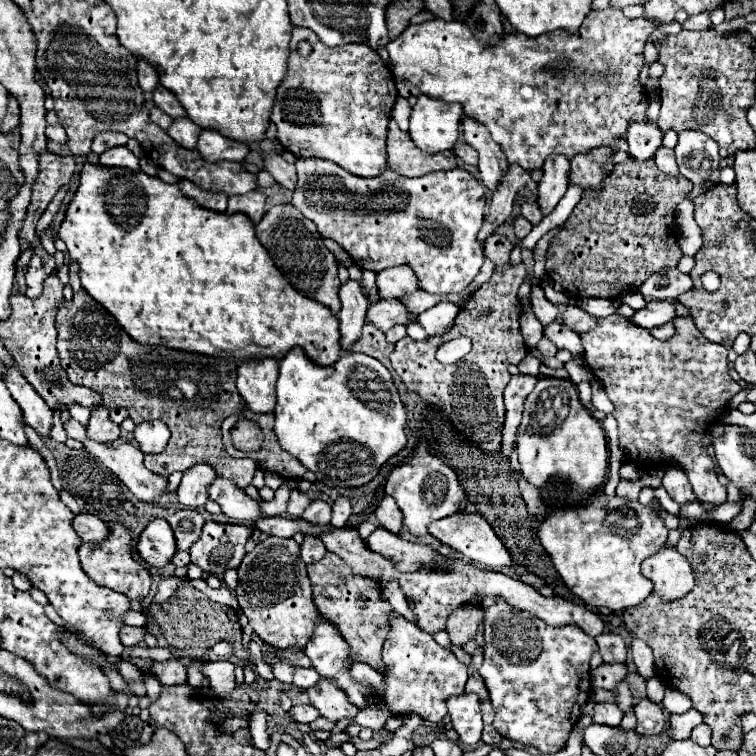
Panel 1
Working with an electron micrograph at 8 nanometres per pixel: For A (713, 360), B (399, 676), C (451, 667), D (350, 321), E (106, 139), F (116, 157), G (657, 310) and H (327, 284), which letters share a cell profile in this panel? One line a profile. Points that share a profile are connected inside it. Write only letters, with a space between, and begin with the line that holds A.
A
B C
D
E
F
G
H

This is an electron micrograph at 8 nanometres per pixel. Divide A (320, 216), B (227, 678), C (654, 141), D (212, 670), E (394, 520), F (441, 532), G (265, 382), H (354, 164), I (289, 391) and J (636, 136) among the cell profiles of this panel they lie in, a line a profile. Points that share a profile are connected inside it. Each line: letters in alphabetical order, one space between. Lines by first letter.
A
B D
C J
E
F
G
H
I

